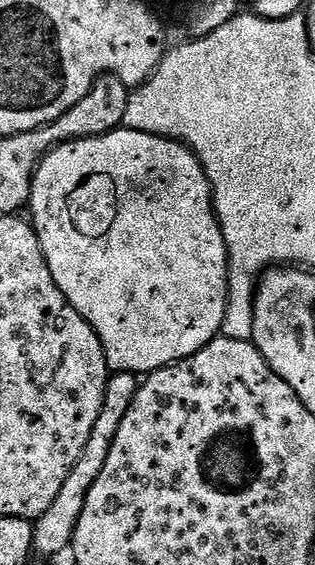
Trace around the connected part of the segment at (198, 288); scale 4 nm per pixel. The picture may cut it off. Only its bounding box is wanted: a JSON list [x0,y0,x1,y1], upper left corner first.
[28,129,230,377]

